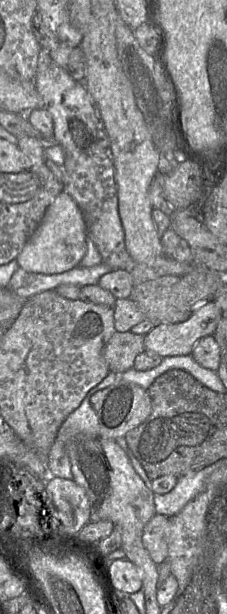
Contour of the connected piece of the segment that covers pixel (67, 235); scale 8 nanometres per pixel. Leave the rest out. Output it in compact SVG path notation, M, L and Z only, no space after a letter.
M62 191L48 206L39 225L17 256L19 267L29 273L60 274L79 266L87 252L87 226L75 200Z

